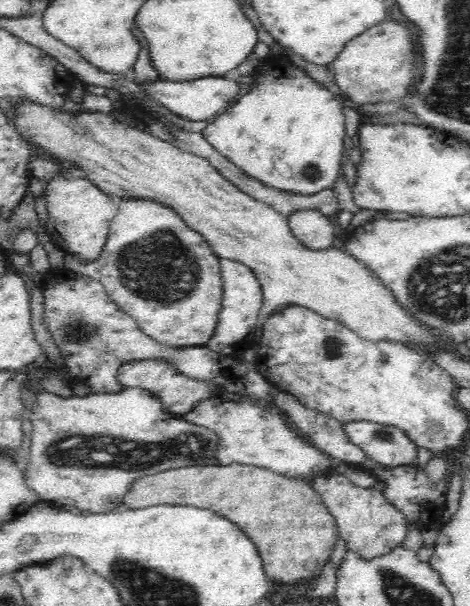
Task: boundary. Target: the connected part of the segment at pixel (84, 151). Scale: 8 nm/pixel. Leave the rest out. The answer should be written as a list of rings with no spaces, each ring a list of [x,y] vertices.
[[[31,102],[18,107],[16,131],[29,144],[38,143],[38,147],[43,151],[53,153],[55,157],[61,157],[65,162],[77,163],[80,169],[87,173],[87,178],[111,196],[152,199],[174,209],[191,229],[198,231],[209,241],[217,257],[241,261],[241,264],[251,268],[263,288],[264,297],[257,328],[265,326],[277,311],[277,307],[298,305],[316,311],[323,318],[327,317],[344,324],[359,337],[371,339],[373,342],[387,340],[403,344],[414,343],[423,345],[429,353],[444,350],[445,345],[449,344],[450,340],[447,340],[439,330],[435,331],[435,328],[425,326],[415,318],[415,315],[411,315],[397,302],[393,292],[387,290],[381,279],[353,255],[347,254],[341,246],[336,244],[331,245],[329,249],[309,249],[295,237],[287,215],[283,215],[269,203],[257,201],[248,193],[241,191],[219,173],[208,159],[187,152],[180,145],[167,143],[139,128],[115,122],[111,116],[105,114],[81,111],[73,117],[64,111],[51,110],[47,106]]]

